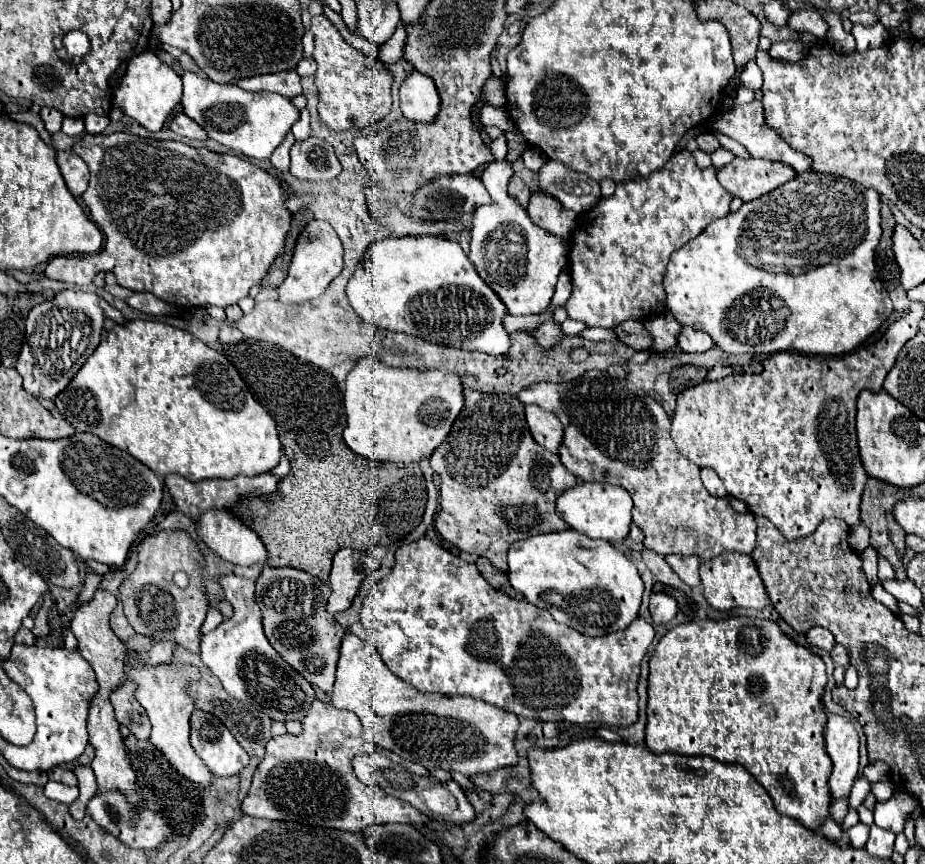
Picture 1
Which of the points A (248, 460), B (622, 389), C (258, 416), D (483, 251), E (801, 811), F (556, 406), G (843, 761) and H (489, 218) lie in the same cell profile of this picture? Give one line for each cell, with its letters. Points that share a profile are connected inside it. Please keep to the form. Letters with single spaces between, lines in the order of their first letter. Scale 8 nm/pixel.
A C
B F
D H
E
G

